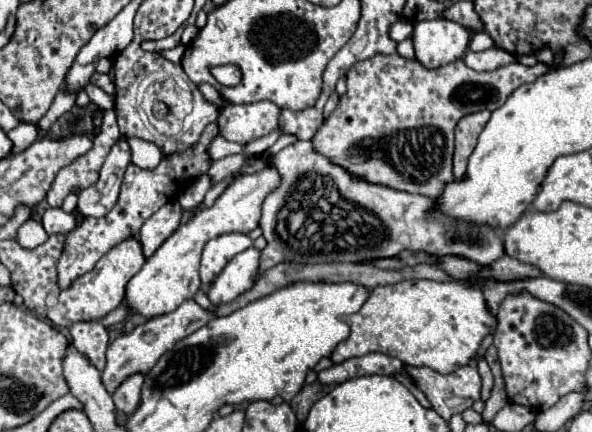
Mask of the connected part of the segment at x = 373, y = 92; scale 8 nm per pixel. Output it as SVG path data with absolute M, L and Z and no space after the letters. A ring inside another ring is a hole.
M397 53L375 55L371 59L359 61L347 71L347 93L341 97L331 117L319 127L313 143L319 153L331 157L331 161L343 165L345 169L351 169L351 173L361 175L365 181L435 199L443 191L443 185L447 181L453 181L451 157L453 131L457 121L467 113L475 113L481 109L499 109L519 85L535 81L549 69L551 67L543 63L537 63L535 67L511 63L491 73L477 73L469 69L463 59L457 59L439 69L423 69L423 65L419 65L415 59L403 59Z

